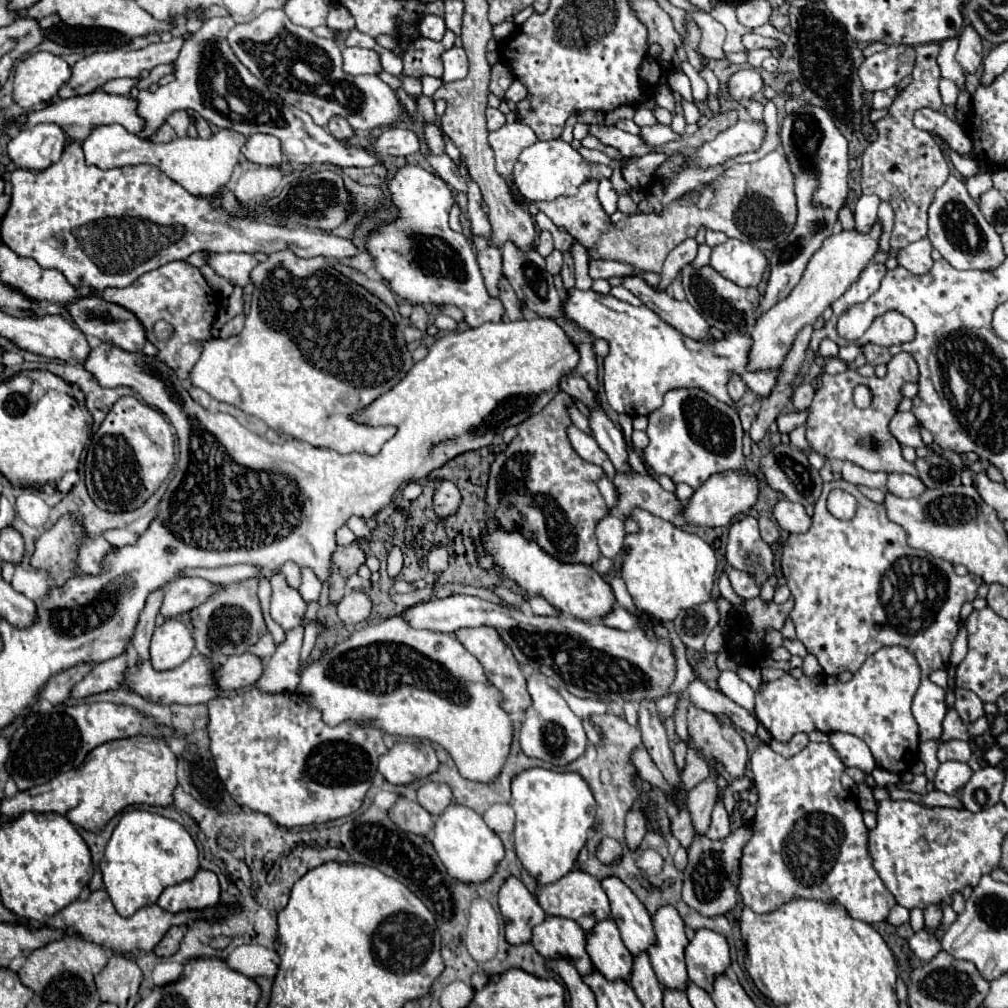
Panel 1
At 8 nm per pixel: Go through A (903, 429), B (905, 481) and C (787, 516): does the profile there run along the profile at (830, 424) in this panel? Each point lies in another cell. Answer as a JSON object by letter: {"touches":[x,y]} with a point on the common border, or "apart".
{"A":{"touches":[890,430]},"B":{"touches":[903,472]},"C":"apart"}

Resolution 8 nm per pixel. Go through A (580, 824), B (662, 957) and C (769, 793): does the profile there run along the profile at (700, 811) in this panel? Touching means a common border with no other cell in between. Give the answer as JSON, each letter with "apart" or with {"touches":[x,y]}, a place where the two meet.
{"A":"apart","B":"apart","C":"apart"}

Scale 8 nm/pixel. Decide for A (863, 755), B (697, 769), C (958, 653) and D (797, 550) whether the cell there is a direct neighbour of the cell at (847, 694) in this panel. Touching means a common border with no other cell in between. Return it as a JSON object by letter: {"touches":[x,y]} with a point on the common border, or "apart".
{"A":{"touches":[862,740]},"B":"apart","C":"apart","D":{"touches":[919,679]}}

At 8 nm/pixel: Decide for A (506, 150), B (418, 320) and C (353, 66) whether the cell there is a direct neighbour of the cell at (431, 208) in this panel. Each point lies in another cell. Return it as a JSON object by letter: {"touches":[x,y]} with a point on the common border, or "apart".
{"A":"apart","B":{"touches":[420,303]},"C":"apart"}

